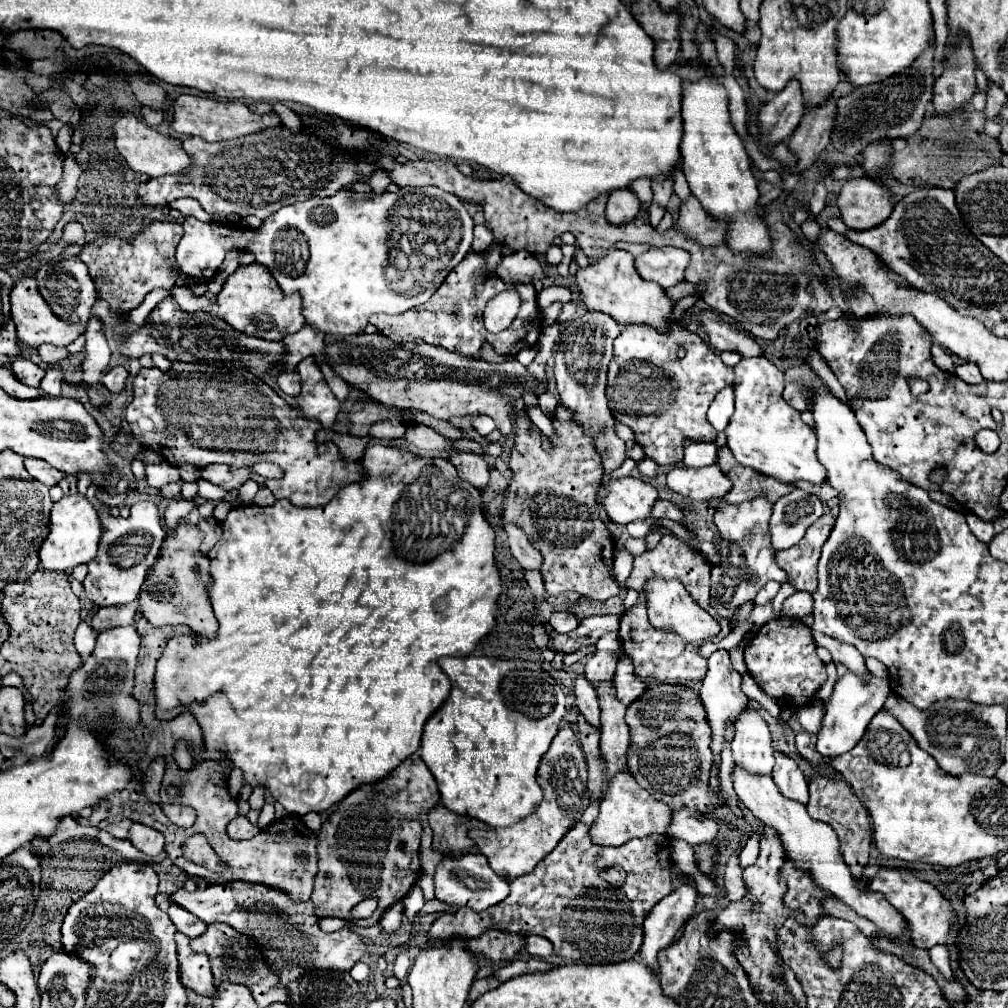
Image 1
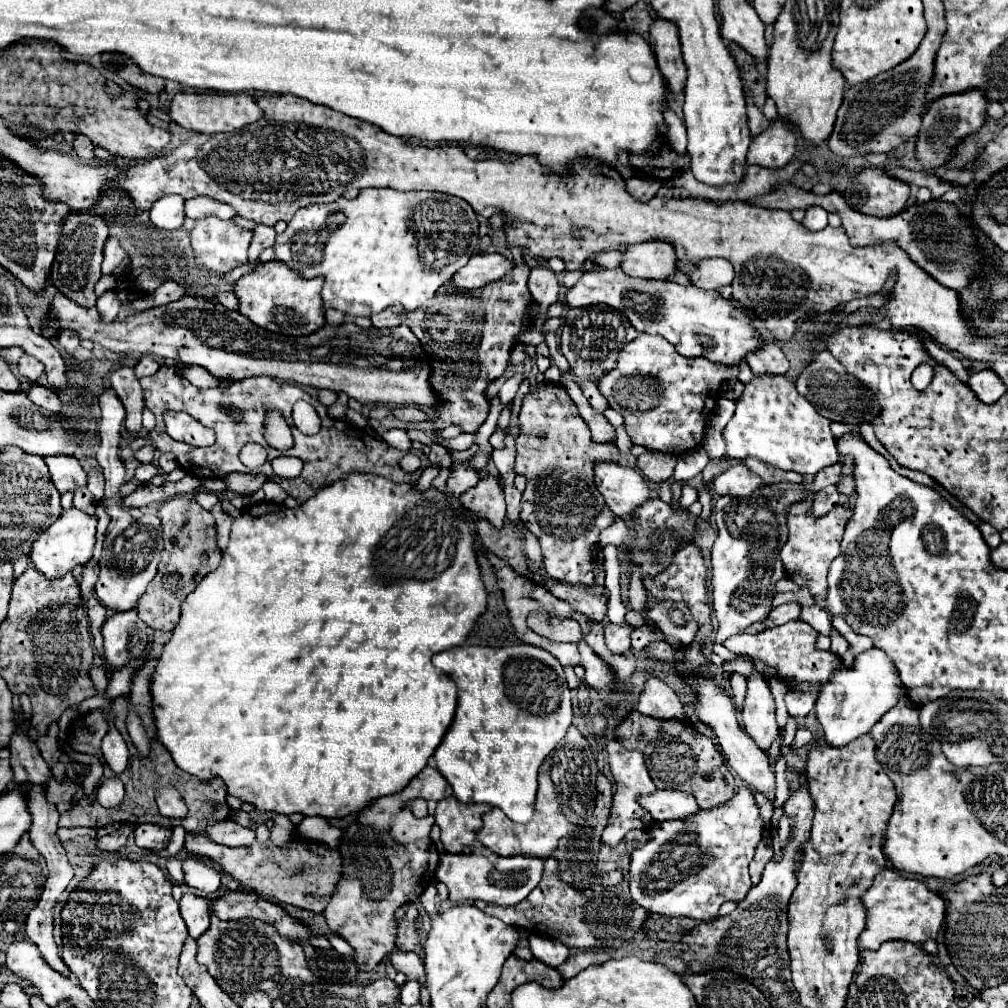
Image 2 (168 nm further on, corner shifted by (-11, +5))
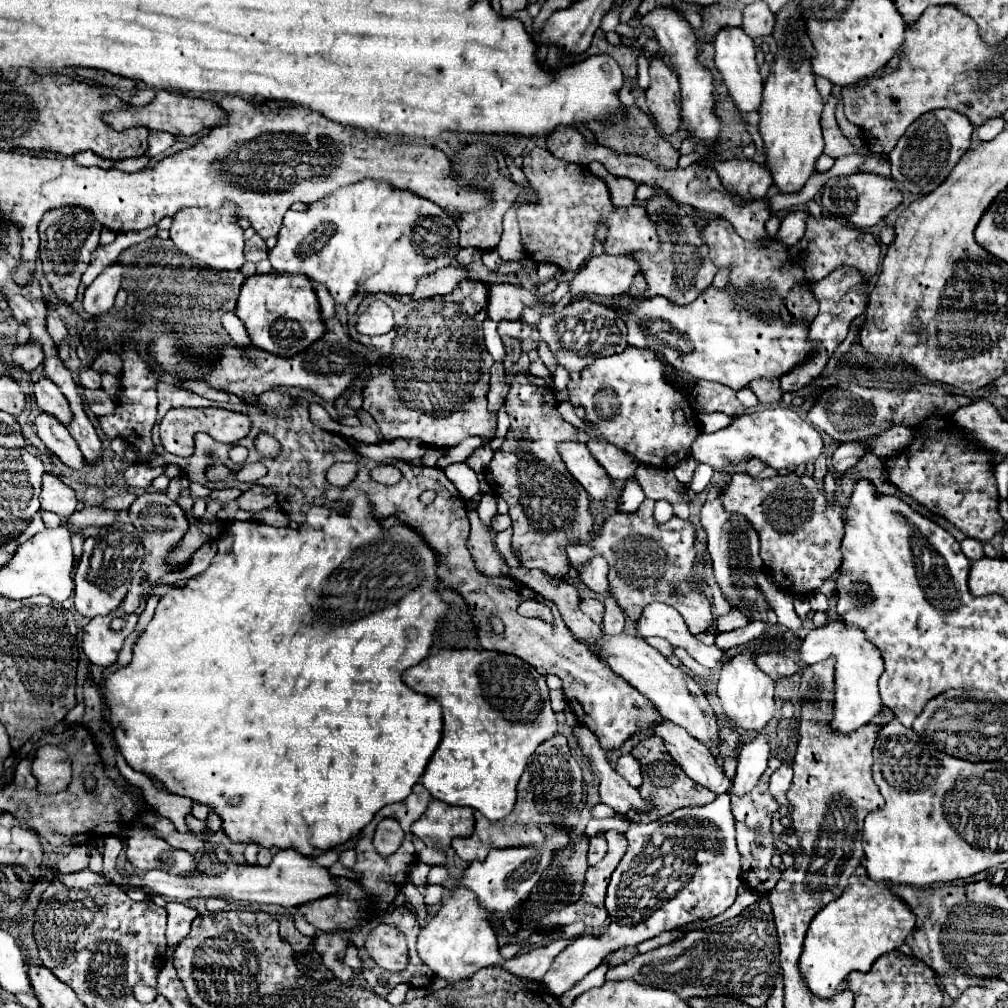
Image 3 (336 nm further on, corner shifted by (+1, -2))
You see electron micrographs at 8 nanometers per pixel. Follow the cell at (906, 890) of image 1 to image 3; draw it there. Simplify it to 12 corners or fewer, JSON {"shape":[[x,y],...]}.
{"shape":[[854,875],[812,919],[808,989],[832,997],[916,931],[888,883]]}

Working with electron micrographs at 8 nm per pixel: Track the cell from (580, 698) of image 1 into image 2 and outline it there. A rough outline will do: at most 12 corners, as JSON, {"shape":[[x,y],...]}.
{"shape":[[640,712],[616,738],[656,788],[720,806],[736,780],[712,740]]}

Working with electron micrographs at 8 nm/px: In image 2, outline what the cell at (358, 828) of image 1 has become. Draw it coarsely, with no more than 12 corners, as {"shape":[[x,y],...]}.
{"shape":[[426,766],[342,836],[344,876],[324,910],[358,970],[394,950],[394,912],[440,860],[434,818],[452,796]]}

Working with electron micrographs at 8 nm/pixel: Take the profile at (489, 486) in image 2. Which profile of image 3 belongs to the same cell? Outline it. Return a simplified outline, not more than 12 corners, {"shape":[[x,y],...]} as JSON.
{"shape":[[468,505],[468,549],[484,575],[508,575],[478,511]]}

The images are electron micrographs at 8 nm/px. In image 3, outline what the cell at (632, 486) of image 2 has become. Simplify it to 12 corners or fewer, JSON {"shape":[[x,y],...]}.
{"shape":[[584,441],[562,443],[568,471],[602,501],[616,493],[614,481]]}

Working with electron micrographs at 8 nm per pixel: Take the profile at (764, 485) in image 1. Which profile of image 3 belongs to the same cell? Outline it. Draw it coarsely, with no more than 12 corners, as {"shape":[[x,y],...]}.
{"shape":[[756,457],[746,463],[746,473],[754,479],[776,475],[774,469]]}

